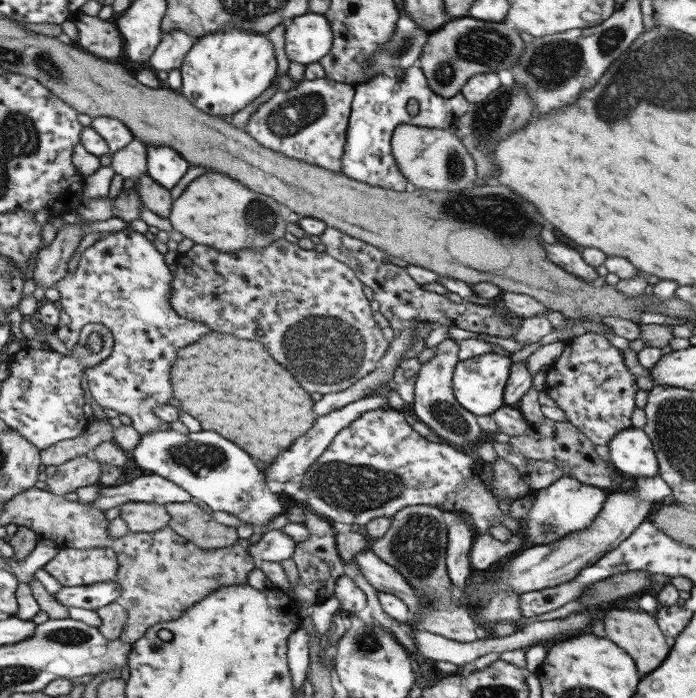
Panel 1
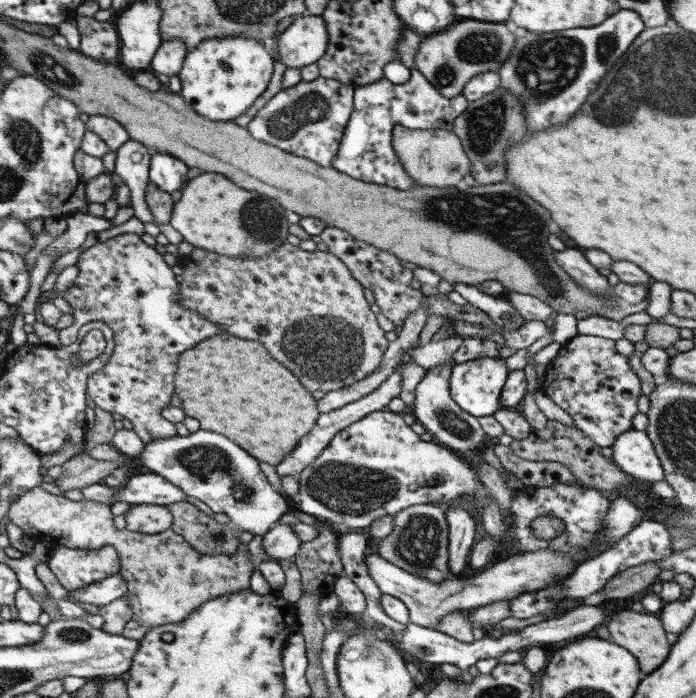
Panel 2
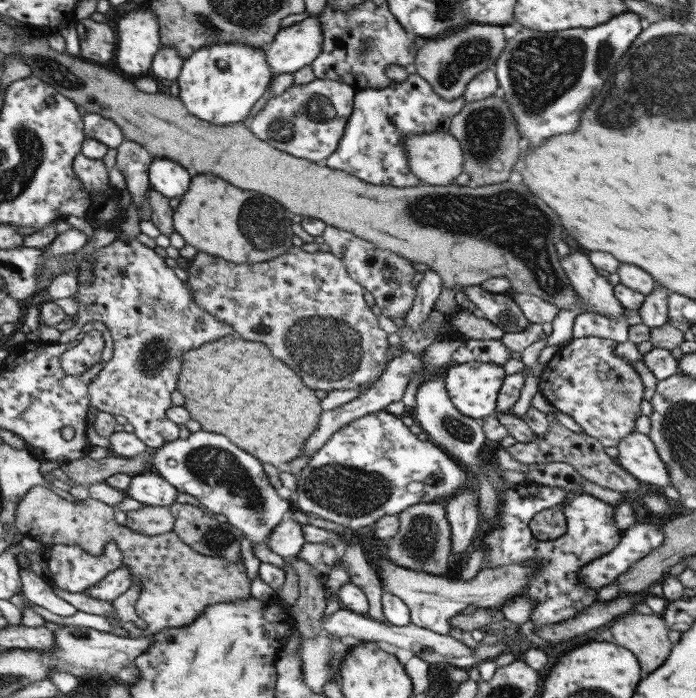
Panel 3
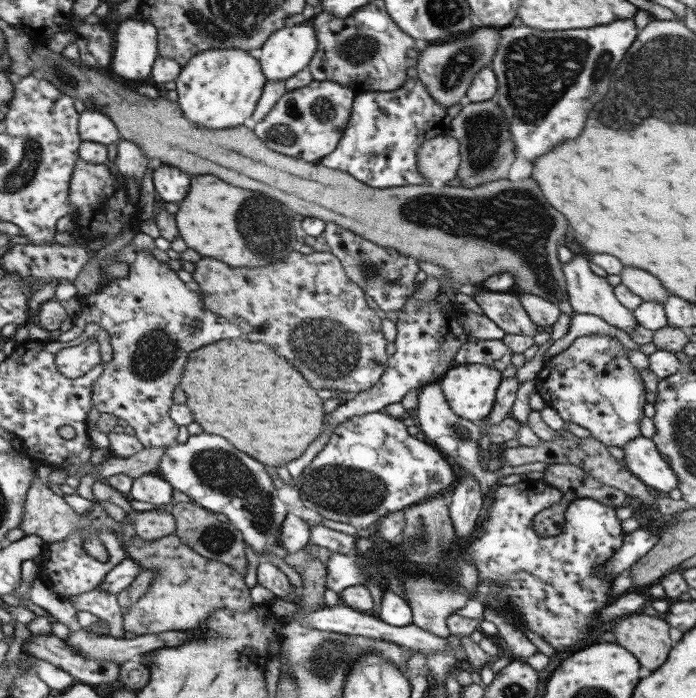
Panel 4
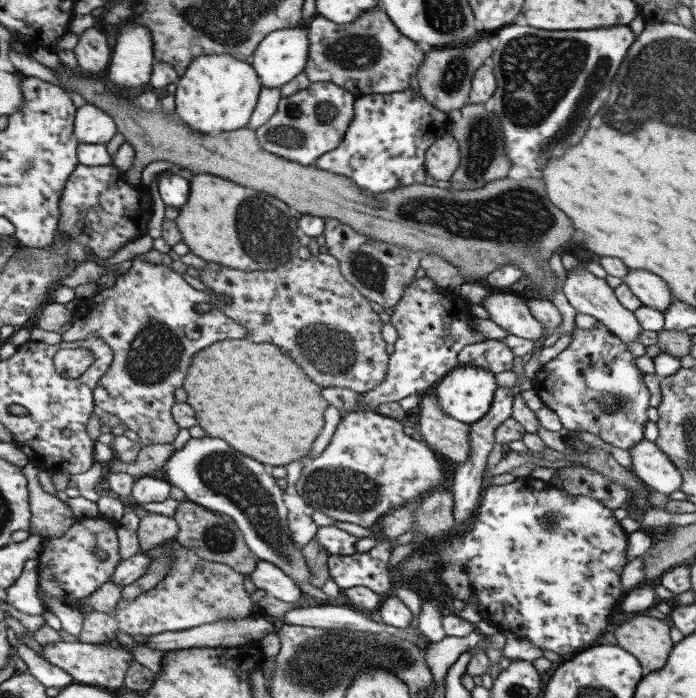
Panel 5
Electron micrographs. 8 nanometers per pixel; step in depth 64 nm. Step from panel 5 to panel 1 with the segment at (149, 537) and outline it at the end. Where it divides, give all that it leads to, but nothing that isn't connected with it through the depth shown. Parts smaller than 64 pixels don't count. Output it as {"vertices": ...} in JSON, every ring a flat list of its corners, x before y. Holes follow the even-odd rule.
{"vertices":[[125,502,118,506,119,515,125,525,127,525,127,530,133,533,153,533,161,528,168,527,168,522,170,520,169,515,165,511,164,505,155,503,145,503,145,502]]}

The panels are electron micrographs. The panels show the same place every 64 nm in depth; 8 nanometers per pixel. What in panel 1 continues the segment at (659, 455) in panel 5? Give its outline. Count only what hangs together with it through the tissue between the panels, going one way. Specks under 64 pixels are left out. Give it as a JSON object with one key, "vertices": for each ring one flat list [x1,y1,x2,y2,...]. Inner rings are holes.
{"vertices":[[629,426,616,432,606,448,607,462,617,471,635,478,659,476,651,441,642,429]]}

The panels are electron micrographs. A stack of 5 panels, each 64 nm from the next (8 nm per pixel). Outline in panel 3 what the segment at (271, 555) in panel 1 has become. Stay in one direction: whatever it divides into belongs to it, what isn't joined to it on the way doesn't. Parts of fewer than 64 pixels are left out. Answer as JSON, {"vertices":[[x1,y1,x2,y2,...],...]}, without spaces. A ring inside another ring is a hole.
{"vertices":[[287,516,273,528,273,532,267,537,266,545,271,552,285,559,296,556,303,543,305,542,301,533,301,525]]}

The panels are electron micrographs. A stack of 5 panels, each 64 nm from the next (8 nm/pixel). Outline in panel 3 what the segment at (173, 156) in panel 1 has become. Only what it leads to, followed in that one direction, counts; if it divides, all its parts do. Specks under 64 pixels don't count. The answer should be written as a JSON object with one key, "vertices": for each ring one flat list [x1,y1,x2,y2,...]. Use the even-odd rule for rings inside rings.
{"vertices":[[155,157,148,166,148,182,166,199,181,196,188,187,190,176,176,162,166,158]]}

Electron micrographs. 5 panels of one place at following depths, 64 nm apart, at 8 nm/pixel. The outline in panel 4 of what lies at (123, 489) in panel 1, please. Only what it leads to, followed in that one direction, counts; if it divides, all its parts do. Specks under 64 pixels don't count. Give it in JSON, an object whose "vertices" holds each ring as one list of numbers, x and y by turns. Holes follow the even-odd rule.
{"vertices":[[149,473,132,480,129,496,131,501,161,506,171,501,172,492,172,487,164,479]]}

